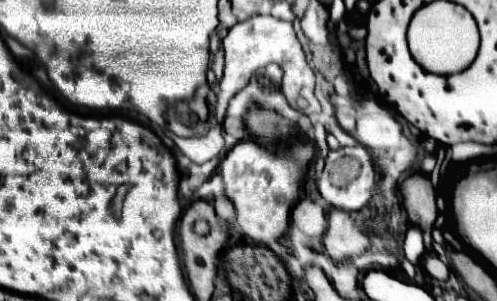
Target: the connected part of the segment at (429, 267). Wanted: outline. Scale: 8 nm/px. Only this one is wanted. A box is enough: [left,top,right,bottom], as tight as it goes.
[422,254,450,282]

